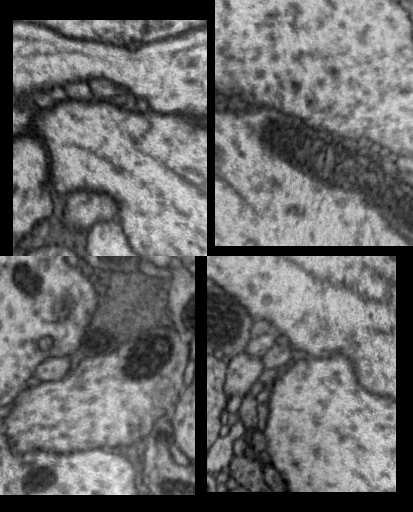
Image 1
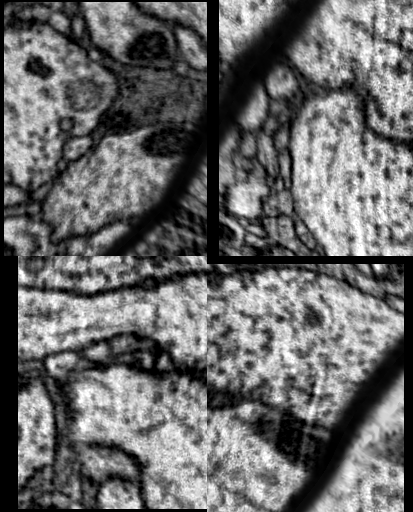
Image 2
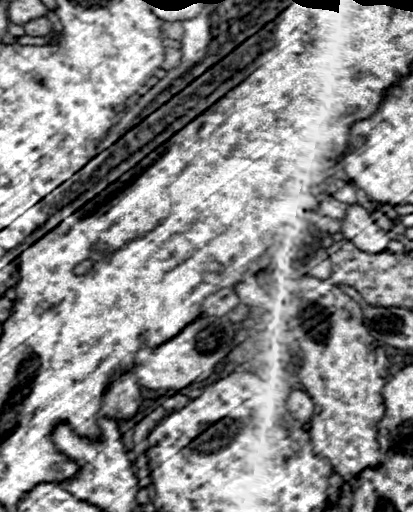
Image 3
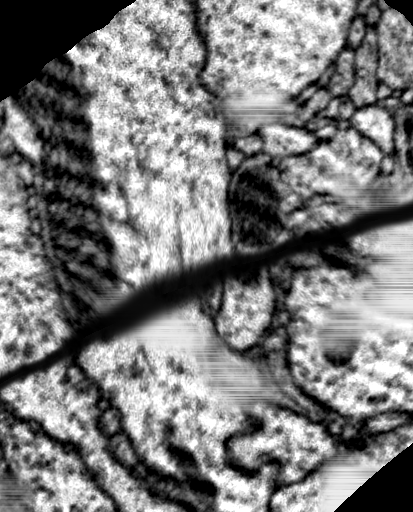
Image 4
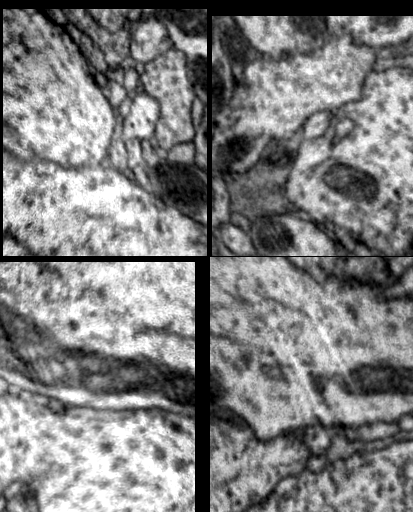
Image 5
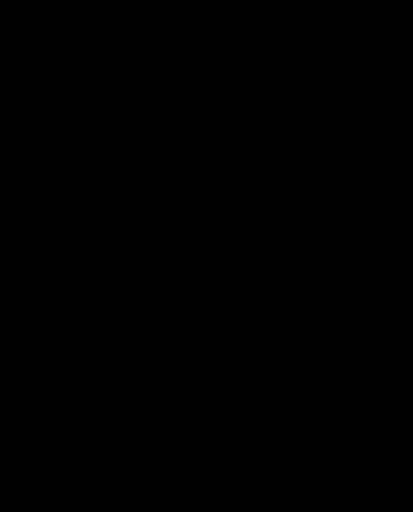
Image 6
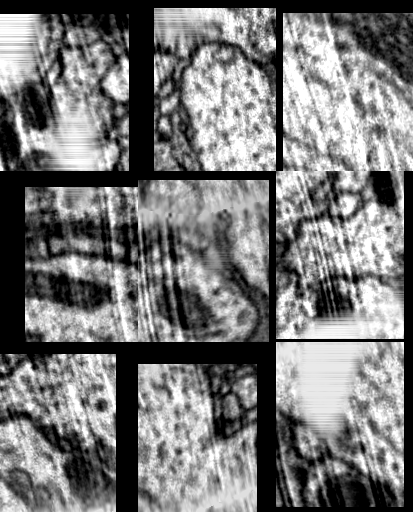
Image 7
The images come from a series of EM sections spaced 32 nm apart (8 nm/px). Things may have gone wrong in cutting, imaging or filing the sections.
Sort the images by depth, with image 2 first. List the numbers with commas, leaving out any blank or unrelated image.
2, 1, 4, 3, 7, 5

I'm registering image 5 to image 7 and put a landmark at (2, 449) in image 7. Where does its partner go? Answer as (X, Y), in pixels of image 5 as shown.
(285, 396)

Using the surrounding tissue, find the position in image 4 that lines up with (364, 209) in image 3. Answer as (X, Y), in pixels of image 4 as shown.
(275, 124)

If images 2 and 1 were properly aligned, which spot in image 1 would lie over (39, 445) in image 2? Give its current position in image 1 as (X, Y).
(36, 193)

